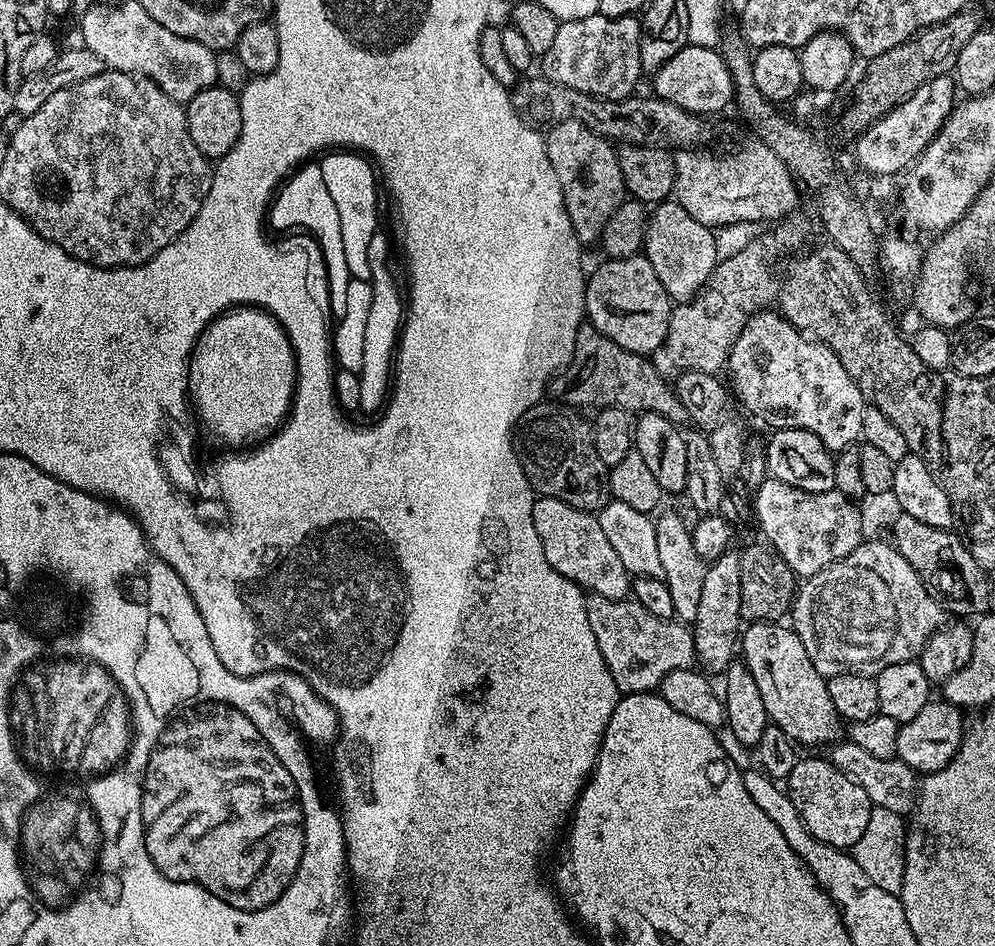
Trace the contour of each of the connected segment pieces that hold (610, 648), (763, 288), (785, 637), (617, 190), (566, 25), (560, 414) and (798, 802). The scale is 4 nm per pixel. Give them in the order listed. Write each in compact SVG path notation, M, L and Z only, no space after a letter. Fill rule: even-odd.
M585 595L586 618L590 618L590 630L594 630L594 642L598 642L598 650L602 650L602 658L620 688L621 693L650 692L659 689L662 678L674 670L693 667L696 660L696 647L689 625L673 618L654 618L639 602L631 598L615 600L601 596Z
M788 214L782 222L771 225L769 232L719 261L712 277L690 300L677 303L668 323L668 333L650 359L661 376L675 378L685 370L703 372L720 370L727 365L728 354L747 317L771 309L780 295L781 281L776 280L768 260L776 260L796 248L808 236L808 224L800 214Z
M780 622L749 623L738 641L738 652L742 663L754 674L754 683L762 694L769 721L780 727L793 742L800 746L828 746L841 735L842 721L836 715L834 702L830 702L828 681L814 670L814 662L810 662L802 638L798 638L791 627Z
M567 120L547 129L544 145L546 154L550 158L550 166L554 166L554 174L558 174L558 186L562 186L562 198L566 206L566 214L570 214L570 226L574 226L574 234L579 238L581 245L595 245L599 241L606 222L610 220L610 214L618 210L621 200L626 196L622 170L618 166L616 157L617 149L603 136L594 134L594 130L582 126L582 122L573 120Z
M595 15L590 18L565 20L558 26L558 34L550 50L542 57L543 75L555 84L561 84L574 90L582 90L591 96L603 100L627 100L637 91L636 83L642 79L640 71L640 20L636 16L610 18L609 16Z
M563 402L535 404L517 420L512 447L528 481L540 496L557 496L578 510L596 514L610 499L609 469L598 458L598 450L594 450L592 424L579 414L575 407Z
M812 756L809 760L797 759L794 770L790 770L786 781L788 797L794 802L794 810L802 818L806 830L818 838L818 842L826 842L826 846L852 850L869 823L872 799L858 786L858 782L850 782L846 774L842 774L826 758L820 760Z

